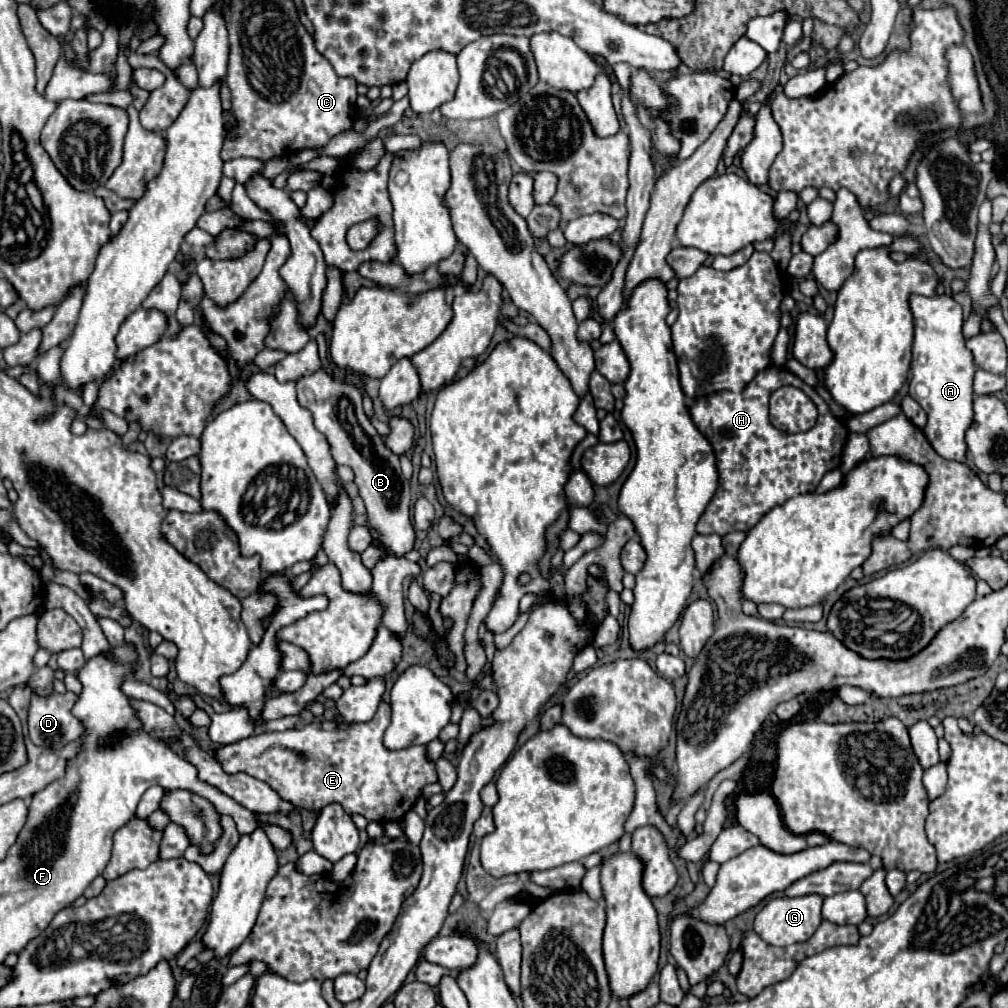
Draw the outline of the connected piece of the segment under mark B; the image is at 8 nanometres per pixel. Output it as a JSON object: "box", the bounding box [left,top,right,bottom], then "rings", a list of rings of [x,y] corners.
{"box":[296,369,414,555],"rings":[[[318,369],[316,373],[300,377],[296,381],[296,389],[298,389],[300,405],[306,407],[312,413],[316,429],[326,435],[326,439],[332,447],[332,455],[334,455],[336,463],[338,465],[348,465],[356,473],[356,485],[360,487],[360,495],[366,503],[368,521],[380,533],[380,541],[390,551],[394,551],[396,555],[404,555],[406,551],[410,551],[414,547],[414,527],[412,527],[412,521],[410,521],[410,485],[408,485],[406,477],[400,471],[398,455],[392,453],[386,447],[386,441],[378,435],[378,431],[372,427],[370,419],[366,417],[366,413],[362,409],[362,395],[358,393],[358,389],[354,385],[336,383],[324,369]]]}

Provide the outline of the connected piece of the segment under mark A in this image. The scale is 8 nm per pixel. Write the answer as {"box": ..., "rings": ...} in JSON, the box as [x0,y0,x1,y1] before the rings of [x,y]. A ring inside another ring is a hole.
{"box":[910,295,976,463],"rings":[[[910,295],[910,309],[914,315],[910,397],[928,413],[924,435],[936,453],[962,463],[968,451],[964,433],[972,421],[972,379],[976,371],[962,337],[962,307],[952,295]]]}

